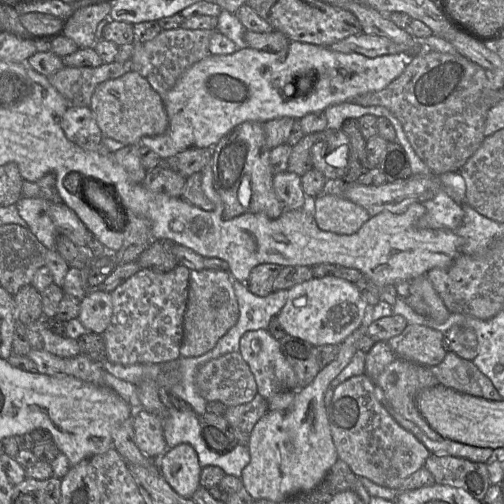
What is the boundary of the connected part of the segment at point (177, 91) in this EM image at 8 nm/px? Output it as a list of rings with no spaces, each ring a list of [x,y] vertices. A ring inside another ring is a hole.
[[[290,42],[277,53],[268,53],[252,48],[238,49],[229,55],[209,55],[187,69],[163,100],[168,116],[166,131],[157,136],[146,136],[140,141],[162,159],[167,159],[189,148],[214,148],[220,139],[237,125],[246,121],[266,123],[272,119],[291,117],[300,120],[305,115],[353,100],[362,94],[386,88],[405,70],[409,55],[384,55],[368,58],[357,53],[341,53],[325,46]],[[300,77],[313,77],[311,90],[298,97],[286,97],[284,86],[295,85]]]

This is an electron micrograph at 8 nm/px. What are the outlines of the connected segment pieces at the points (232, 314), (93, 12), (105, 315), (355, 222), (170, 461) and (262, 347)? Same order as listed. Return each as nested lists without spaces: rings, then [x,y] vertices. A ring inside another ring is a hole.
[[[212,269],[190,271],[180,357],[197,357],[207,353],[237,323],[238,319],[239,306],[231,274]]]
[[[110,3],[79,8],[64,20],[62,34],[73,40],[78,48],[94,49],[96,28],[99,22],[110,13],[111,8]]]
[[[90,289],[81,300],[77,317],[82,325],[97,334],[103,334],[109,326],[113,313],[111,293]]]
[[[333,193],[316,196],[314,205],[319,229],[339,235],[356,233],[371,217],[361,206]]]
[[[181,443],[168,448],[157,461],[163,477],[180,496],[190,498],[200,487],[202,467],[192,445]]]
[[[267,329],[244,333],[240,354],[254,375],[258,393],[265,399],[279,392],[298,390],[293,368],[281,353],[279,341]]]

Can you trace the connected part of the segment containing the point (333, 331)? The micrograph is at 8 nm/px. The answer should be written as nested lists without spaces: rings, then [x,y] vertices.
[[[328,275],[312,278],[290,288],[286,304],[277,317],[286,334],[301,338],[314,346],[341,344],[363,325],[367,305],[354,283]]]

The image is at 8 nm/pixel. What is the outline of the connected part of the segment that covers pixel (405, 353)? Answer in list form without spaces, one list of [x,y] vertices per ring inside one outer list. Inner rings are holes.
[[[408,324],[405,330],[387,342],[396,357],[433,367],[440,364],[446,351],[442,346],[442,332],[418,324]]]

